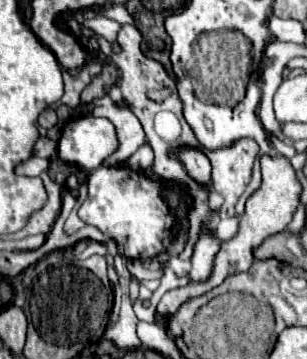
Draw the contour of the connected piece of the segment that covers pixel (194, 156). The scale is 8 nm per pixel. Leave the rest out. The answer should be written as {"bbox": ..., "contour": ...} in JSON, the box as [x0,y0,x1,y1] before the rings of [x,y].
{"bbox":[179,146,211,186],"contour":[[[185,146],[179,150],[179,158],[185,164],[189,176],[199,186],[211,186],[211,162],[207,160],[207,156],[201,150]]]}

